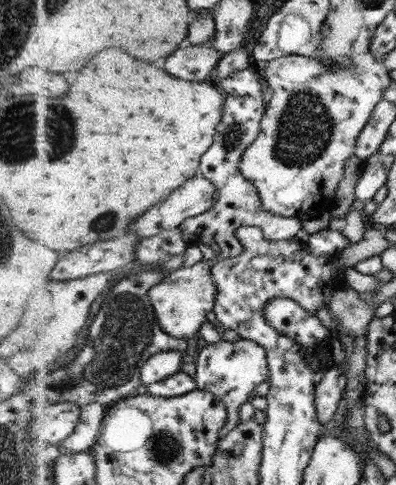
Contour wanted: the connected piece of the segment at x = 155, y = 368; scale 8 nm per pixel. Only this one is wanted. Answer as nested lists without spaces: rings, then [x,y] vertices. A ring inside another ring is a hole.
[[[170,350],[159,352],[143,368],[143,383],[147,386],[160,380],[170,378],[173,374],[182,371],[184,353],[182,350]]]

